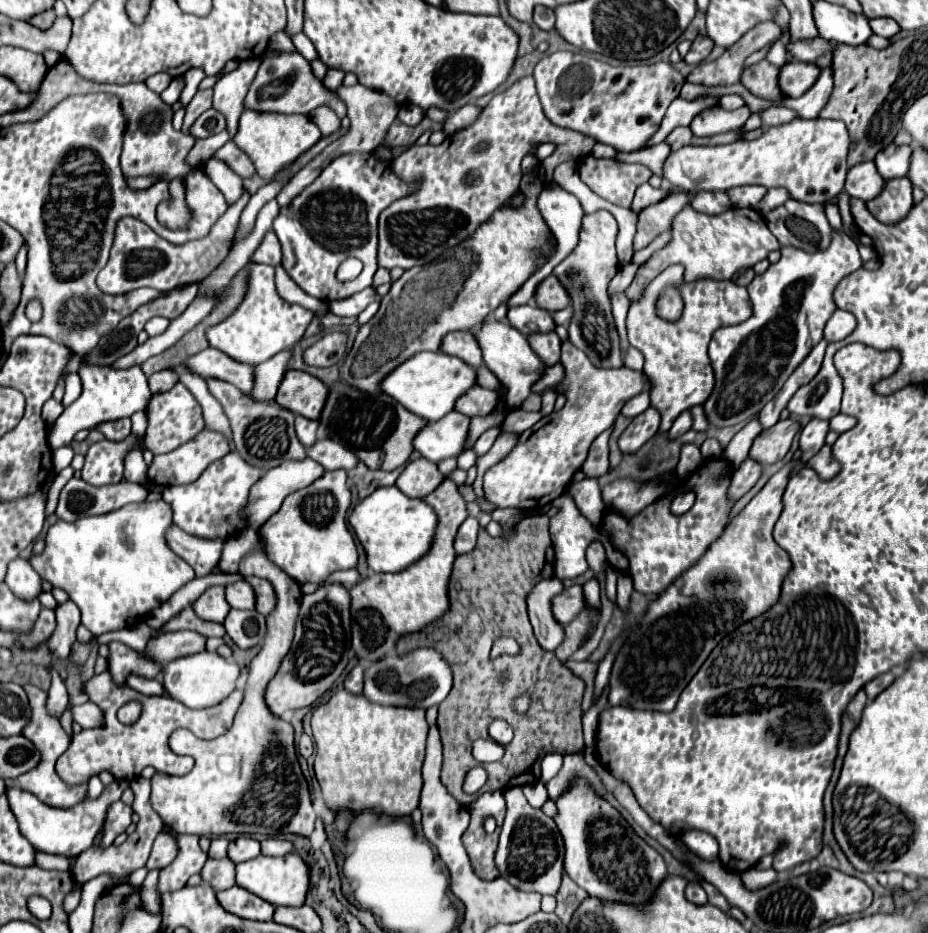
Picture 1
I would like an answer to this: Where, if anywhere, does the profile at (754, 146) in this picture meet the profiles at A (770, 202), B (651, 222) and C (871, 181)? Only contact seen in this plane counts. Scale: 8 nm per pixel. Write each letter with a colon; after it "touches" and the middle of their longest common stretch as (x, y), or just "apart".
A: touches (782, 188)
B: touches (684, 190)
C: touches (844, 179)

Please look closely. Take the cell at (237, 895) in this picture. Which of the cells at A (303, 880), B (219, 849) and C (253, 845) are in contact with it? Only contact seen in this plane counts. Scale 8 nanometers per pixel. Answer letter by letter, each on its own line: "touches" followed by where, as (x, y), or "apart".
A: touches (256, 895)
B: apart
C: apart

